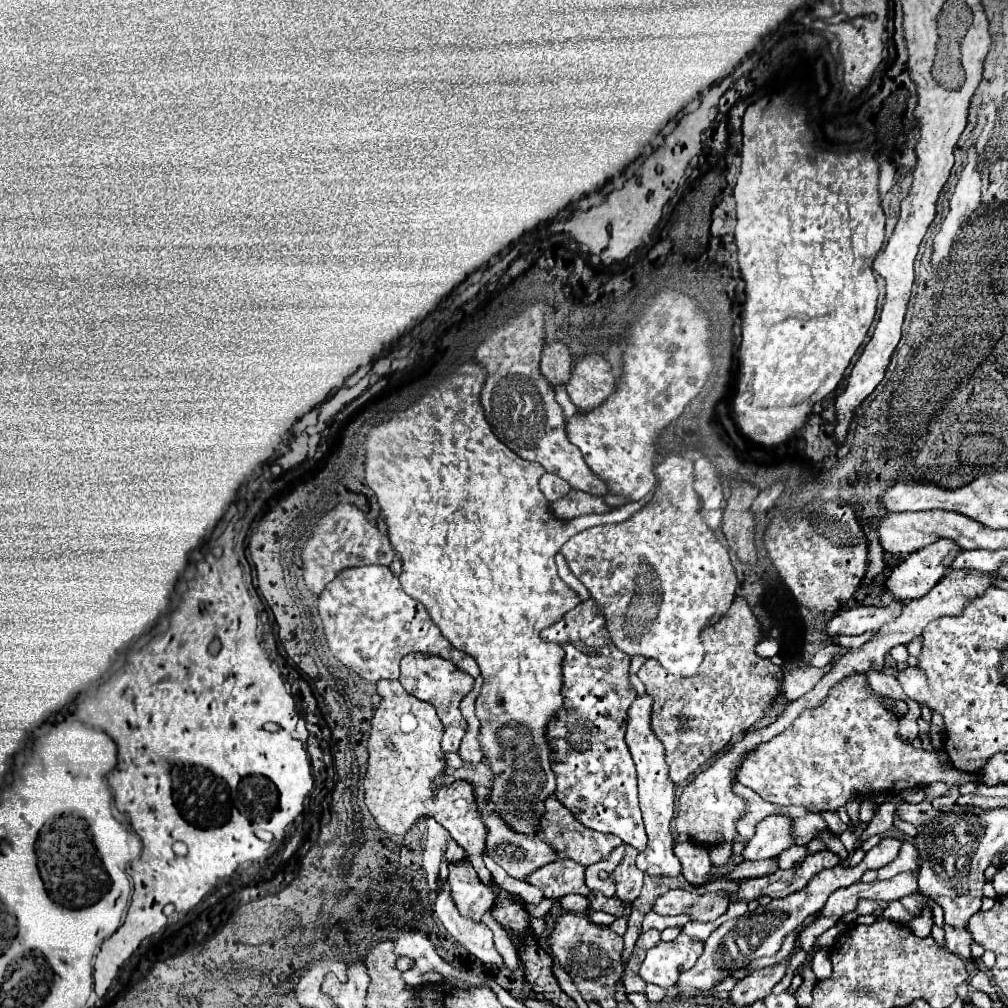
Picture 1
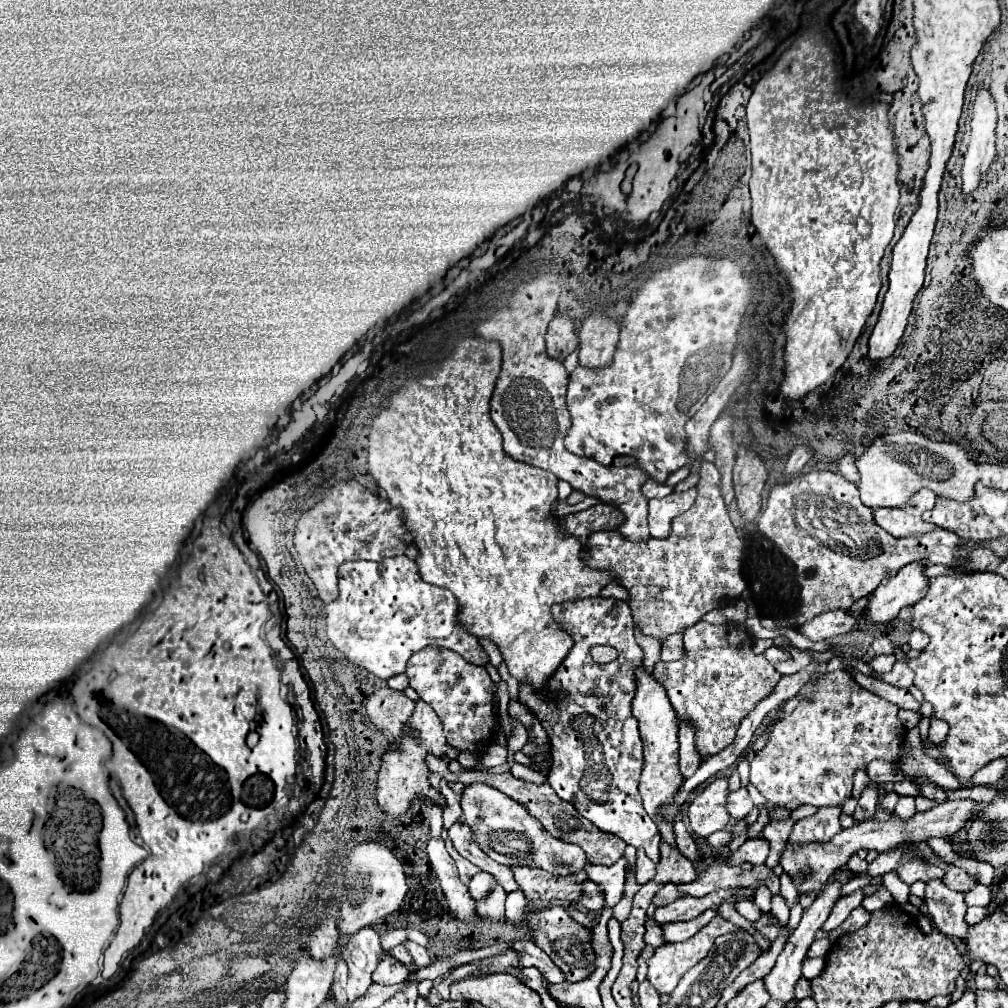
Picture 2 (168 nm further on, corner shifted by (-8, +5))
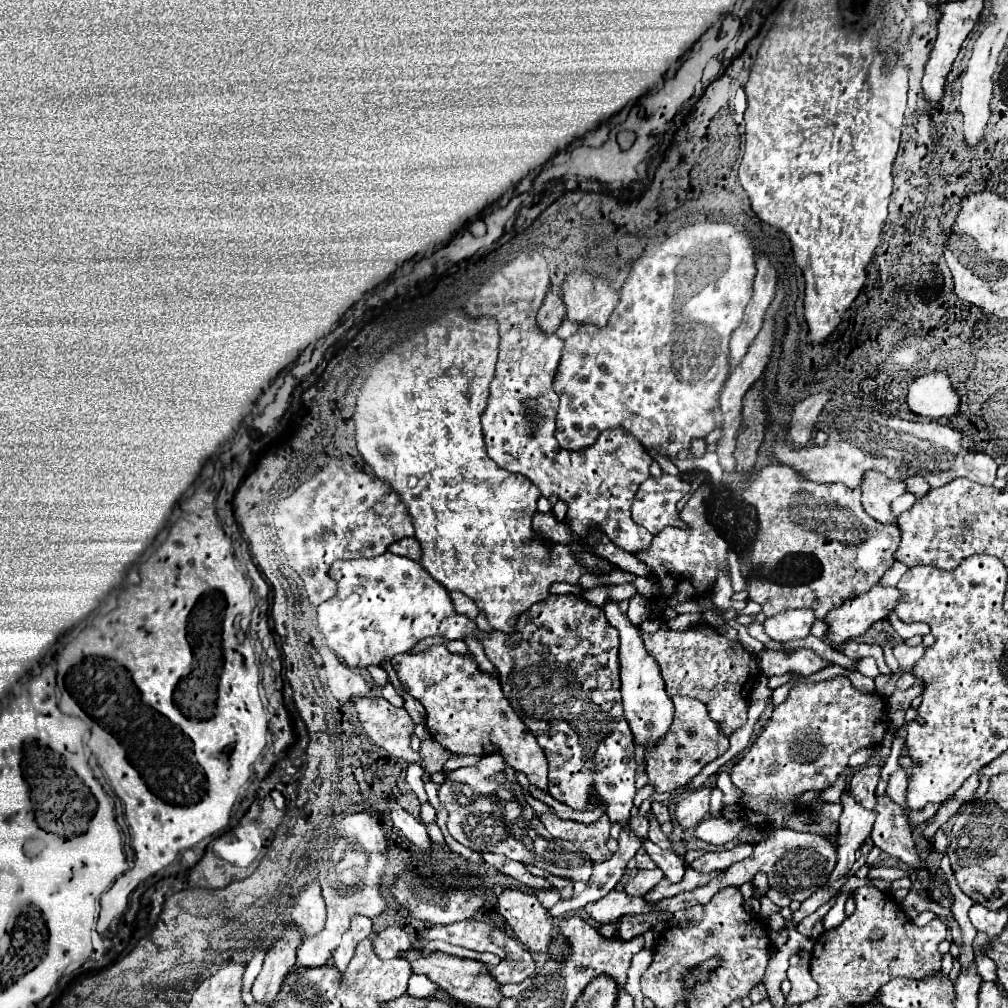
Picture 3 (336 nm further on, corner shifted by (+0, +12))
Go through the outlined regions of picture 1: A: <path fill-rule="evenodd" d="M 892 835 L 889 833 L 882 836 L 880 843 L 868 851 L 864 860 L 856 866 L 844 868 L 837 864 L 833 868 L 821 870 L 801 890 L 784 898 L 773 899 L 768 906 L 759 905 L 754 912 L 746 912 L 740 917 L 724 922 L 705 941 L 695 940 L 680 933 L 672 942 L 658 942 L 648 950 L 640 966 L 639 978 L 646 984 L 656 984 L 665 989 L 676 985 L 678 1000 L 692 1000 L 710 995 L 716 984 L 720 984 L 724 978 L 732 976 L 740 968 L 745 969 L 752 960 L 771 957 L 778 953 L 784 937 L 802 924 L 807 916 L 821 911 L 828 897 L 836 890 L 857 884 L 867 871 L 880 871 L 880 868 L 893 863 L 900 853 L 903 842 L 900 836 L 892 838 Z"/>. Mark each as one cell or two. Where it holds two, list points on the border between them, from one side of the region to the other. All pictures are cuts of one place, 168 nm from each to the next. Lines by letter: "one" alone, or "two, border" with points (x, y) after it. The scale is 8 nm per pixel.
A: two, border (703, 941), (702, 952), (695, 963), (677, 977), (676, 984)

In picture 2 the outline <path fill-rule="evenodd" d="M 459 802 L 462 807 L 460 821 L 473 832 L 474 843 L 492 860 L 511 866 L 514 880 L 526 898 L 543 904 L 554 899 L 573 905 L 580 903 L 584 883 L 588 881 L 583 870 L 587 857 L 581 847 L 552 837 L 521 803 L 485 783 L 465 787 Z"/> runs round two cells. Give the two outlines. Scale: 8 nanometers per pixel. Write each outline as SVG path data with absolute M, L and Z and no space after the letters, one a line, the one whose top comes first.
M474 783L465 787L459 802L461 823L468 825L473 832L474 843L492 860L509 866L537 867L557 876L568 876L587 866L587 857L581 847L552 837L521 803L502 791L485 783Z
M516 865L511 866L511 871L524 896L543 904L560 899L578 905L583 897L584 883L588 881L584 870L568 876L557 876L545 869Z

